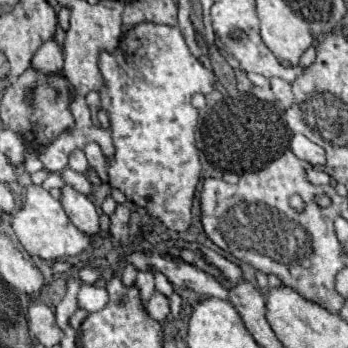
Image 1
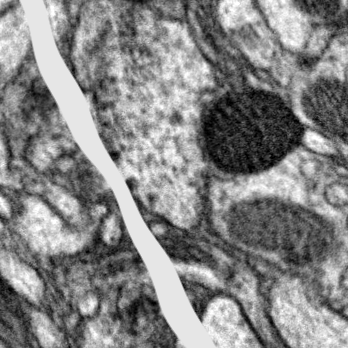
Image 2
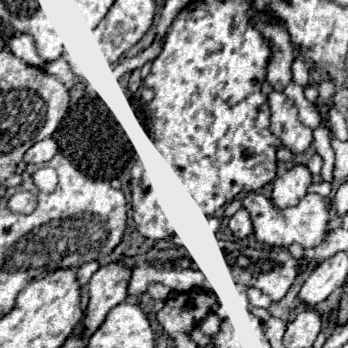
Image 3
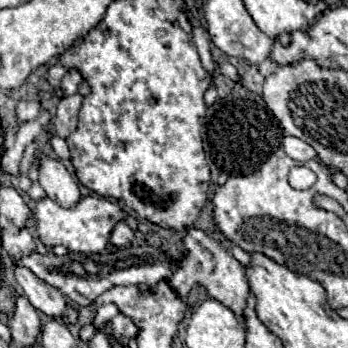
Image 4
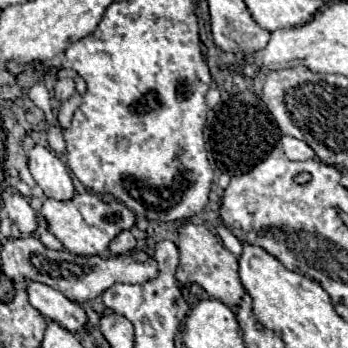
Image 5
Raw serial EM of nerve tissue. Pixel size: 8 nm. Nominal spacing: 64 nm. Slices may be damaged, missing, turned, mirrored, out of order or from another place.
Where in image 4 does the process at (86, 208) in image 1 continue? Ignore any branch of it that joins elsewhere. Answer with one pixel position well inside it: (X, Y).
(53, 177)

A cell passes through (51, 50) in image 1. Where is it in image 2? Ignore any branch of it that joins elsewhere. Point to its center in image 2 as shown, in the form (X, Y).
(30, 75)

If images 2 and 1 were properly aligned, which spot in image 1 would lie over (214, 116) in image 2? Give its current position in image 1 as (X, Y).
(210, 118)

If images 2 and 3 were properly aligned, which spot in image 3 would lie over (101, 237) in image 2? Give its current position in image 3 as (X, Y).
(250, 228)

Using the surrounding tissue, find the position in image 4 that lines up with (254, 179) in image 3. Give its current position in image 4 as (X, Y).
(101, 183)

